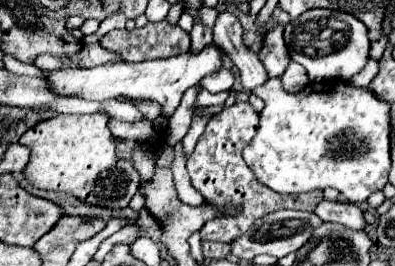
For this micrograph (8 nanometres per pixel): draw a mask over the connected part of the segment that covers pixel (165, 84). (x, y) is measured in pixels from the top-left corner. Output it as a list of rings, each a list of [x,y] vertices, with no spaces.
[[[209,45],[197,55],[185,53],[171,59],[159,59],[159,61],[145,61],[145,63],[119,61],[119,63],[107,63],[91,69],[65,67],[59,71],[43,71],[43,79],[47,81],[49,89],[55,95],[73,95],[87,101],[99,101],[99,103],[107,99],[115,99],[119,95],[125,95],[131,99],[149,99],[149,101],[157,101],[163,107],[161,115],[171,117],[183,93],[189,87],[197,85],[205,75],[221,69],[221,55],[223,53],[217,47]]]

